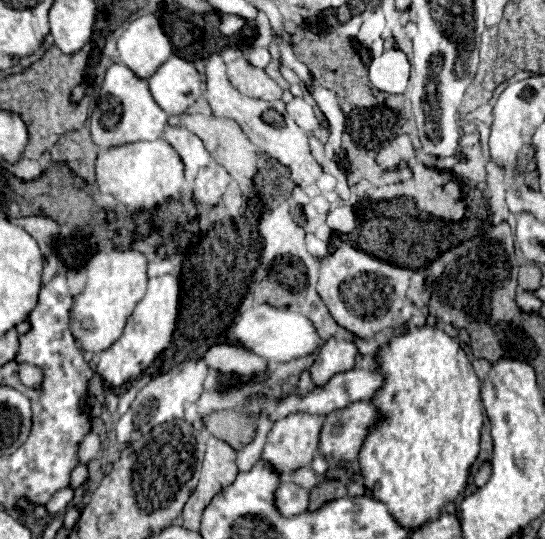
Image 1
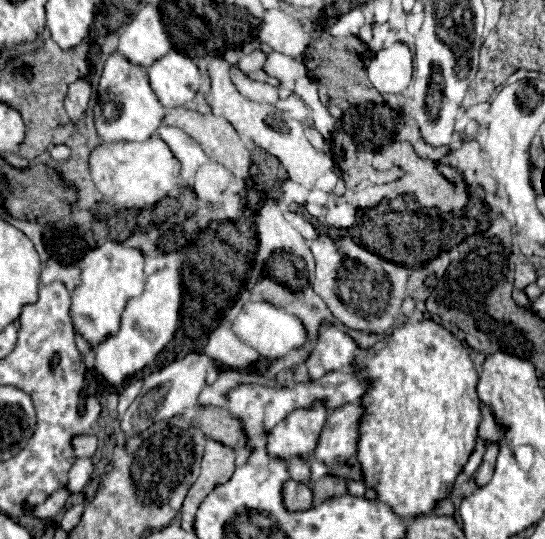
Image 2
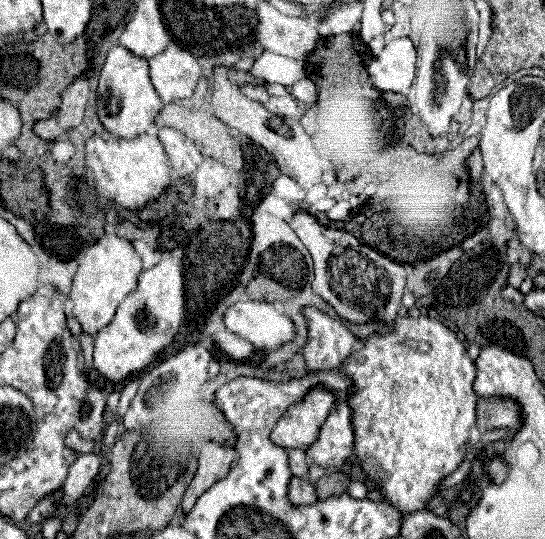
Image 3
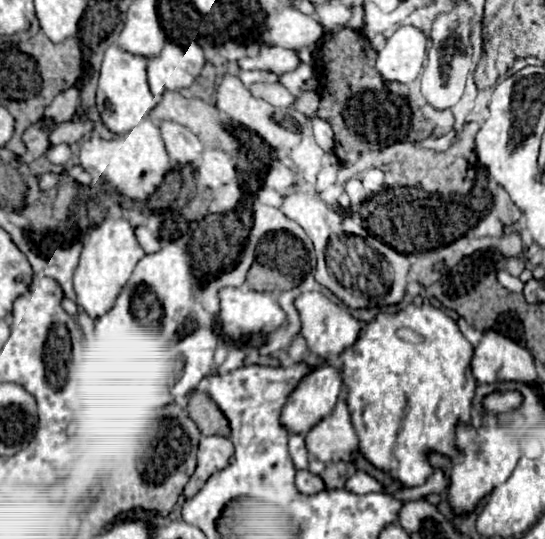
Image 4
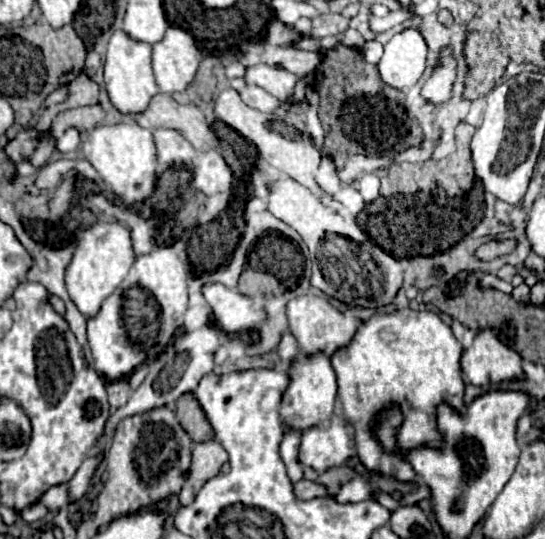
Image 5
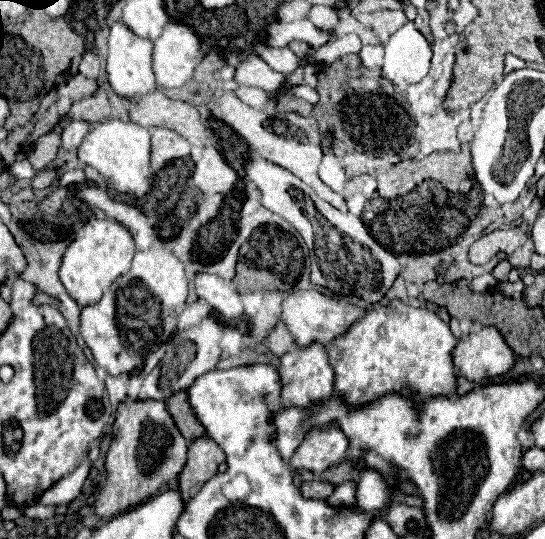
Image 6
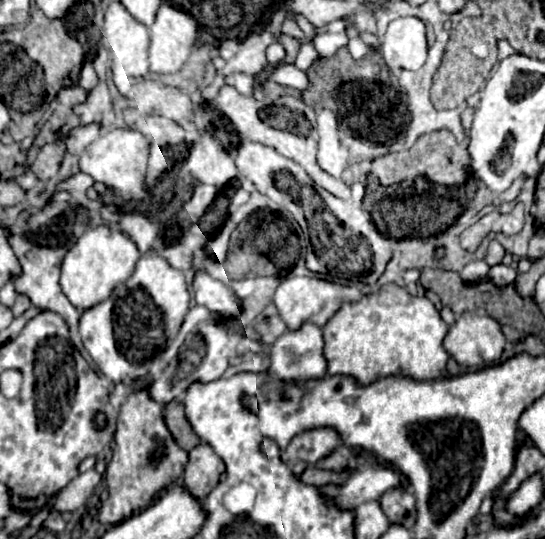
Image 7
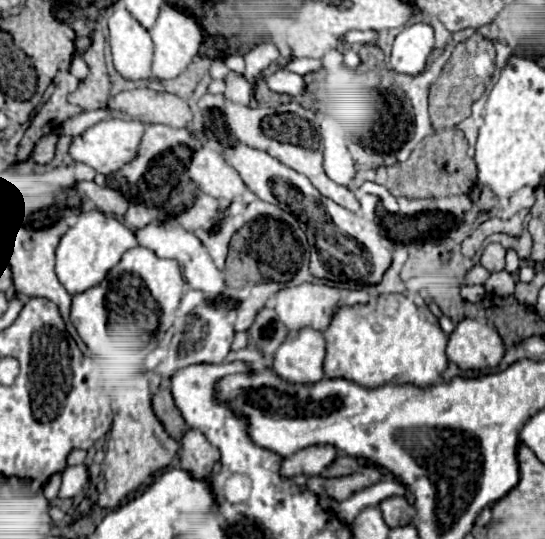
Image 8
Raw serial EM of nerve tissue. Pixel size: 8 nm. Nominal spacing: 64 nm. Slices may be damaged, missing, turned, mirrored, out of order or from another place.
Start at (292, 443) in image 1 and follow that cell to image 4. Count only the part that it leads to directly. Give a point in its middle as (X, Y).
(316, 396)

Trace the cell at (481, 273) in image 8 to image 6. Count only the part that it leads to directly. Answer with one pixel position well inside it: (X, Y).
(482, 283)

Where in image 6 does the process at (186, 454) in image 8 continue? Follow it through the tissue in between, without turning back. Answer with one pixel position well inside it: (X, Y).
(204, 456)

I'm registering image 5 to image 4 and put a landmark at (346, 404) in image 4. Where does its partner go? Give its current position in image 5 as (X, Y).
(342, 412)

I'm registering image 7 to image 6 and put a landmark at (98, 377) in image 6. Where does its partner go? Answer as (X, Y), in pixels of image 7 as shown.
(102, 388)

